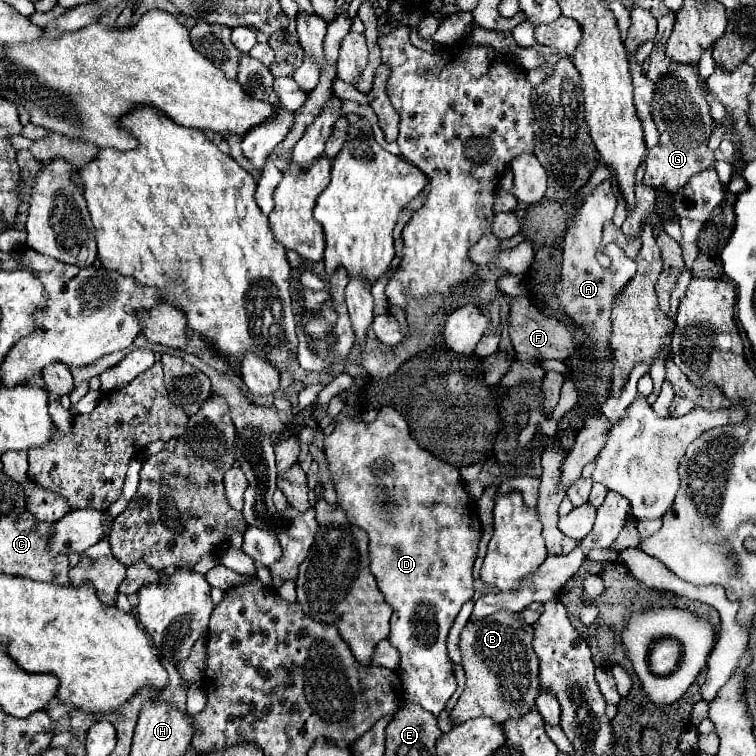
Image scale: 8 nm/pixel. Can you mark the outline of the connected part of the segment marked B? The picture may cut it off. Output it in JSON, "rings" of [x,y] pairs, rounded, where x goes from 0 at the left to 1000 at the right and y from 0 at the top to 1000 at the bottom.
{"rings":[[[660,808],[644,819],[615,827],[607,858],[618,906],[594,943],[602,959],[636,946],[649,948],[655,956],[665,956],[671,951],[687,951],[708,935],[713,919],[713,874],[702,848],[705,829],[687,821],[676,808]]]}

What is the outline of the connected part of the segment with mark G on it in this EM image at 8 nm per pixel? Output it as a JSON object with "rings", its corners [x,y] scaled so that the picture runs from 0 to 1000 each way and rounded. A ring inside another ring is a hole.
{"rings":[[[890,86],[888,99],[877,99],[869,110],[861,144],[874,184],[866,197],[856,200],[853,245],[877,250],[882,255],[896,255],[919,229],[943,221],[946,205],[935,194],[943,173],[943,157],[927,118],[933,118],[933,107],[925,104],[925,97],[917,86]]]}

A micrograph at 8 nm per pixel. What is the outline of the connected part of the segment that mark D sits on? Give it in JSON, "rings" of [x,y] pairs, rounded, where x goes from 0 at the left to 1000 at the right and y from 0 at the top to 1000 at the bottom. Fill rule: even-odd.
{"rings":[[[485,499],[470,501],[470,509],[459,515],[459,536],[464,536],[467,544],[462,549],[446,552],[440,573],[430,578],[427,597],[435,615],[438,639],[446,649],[446,665],[456,676],[462,692],[478,697],[485,705],[491,758],[499,766],[501,782],[520,803],[515,848],[530,864],[530,880],[525,890],[533,903],[533,925],[538,930],[557,933],[573,946],[581,946],[604,909],[589,845],[610,800],[626,790],[623,753],[636,710],[631,665],[615,649],[607,620],[554,591],[554,586],[541,573],[538,557],[520,538],[507,538],[499,554],[491,560],[478,554],[475,522],[483,507]]]}

